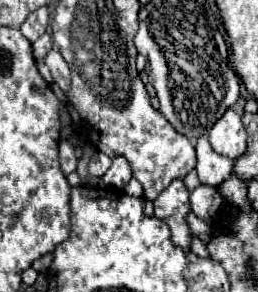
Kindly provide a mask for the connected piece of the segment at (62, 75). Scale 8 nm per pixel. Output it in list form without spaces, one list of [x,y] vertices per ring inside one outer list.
[[[49,51],[47,57],[45,57],[45,63],[47,63],[47,67],[51,69],[53,81],[61,87],[63,93],[69,93],[69,89],[71,89],[71,69],[69,69],[69,65],[65,63],[65,59],[61,57],[61,53]]]

